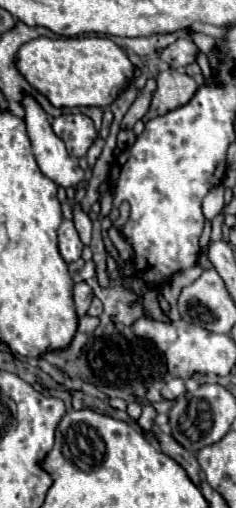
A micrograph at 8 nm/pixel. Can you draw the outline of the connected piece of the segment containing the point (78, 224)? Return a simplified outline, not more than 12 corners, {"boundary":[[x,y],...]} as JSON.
{"boundary":[[73,206],[73,222],[85,246],[91,244],[91,226],[79,206]]}

